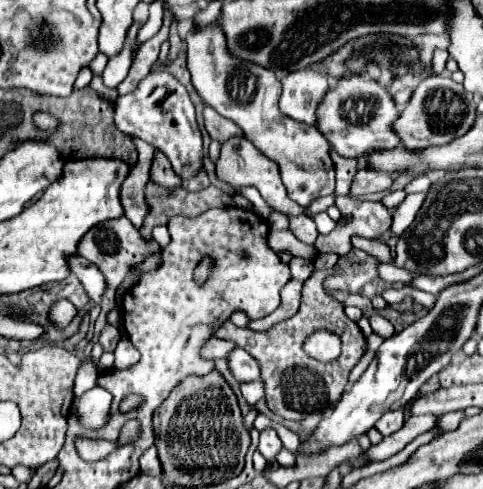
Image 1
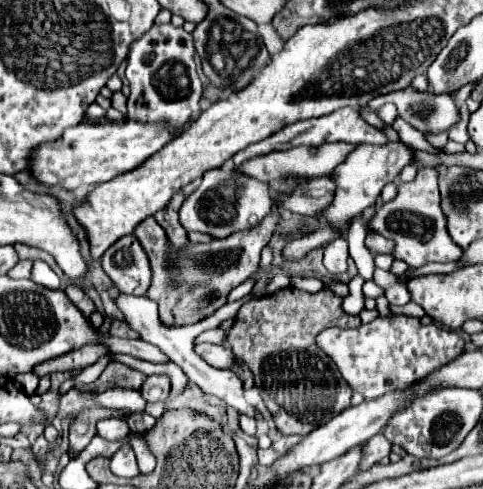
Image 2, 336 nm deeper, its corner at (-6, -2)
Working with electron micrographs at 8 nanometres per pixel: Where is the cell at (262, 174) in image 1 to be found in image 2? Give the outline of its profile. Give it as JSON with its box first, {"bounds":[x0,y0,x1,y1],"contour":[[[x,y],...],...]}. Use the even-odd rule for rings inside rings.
{"bounds":[180,171,272,239],"contour":[[[208,171],[202,177],[200,187],[184,201],[180,209],[180,223],[186,231],[206,233],[214,239],[226,239],[236,231],[244,231],[256,227],[272,209],[270,187],[262,187],[262,183],[254,183],[244,175],[234,175],[232,171]]]}

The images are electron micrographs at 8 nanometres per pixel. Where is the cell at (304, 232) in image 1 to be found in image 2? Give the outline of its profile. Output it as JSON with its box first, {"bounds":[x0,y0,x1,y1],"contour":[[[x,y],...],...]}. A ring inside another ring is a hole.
{"bounds":[324,239,348,273],"contour":[[[336,239],[324,251],[324,267],[328,273],[344,273],[348,269],[348,241]]]}

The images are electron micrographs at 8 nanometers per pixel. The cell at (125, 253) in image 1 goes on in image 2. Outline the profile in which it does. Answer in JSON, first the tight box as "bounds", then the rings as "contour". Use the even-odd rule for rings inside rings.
{"bounds":[102,235,150,295],"contour":[[[134,235],[118,239],[104,255],[102,267],[114,285],[128,295],[144,295],[150,285],[150,261]]]}

